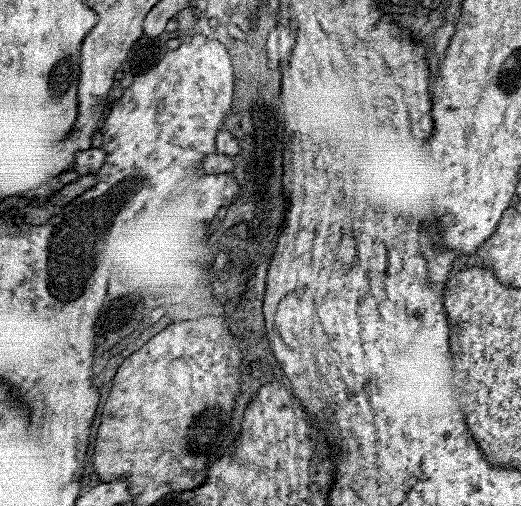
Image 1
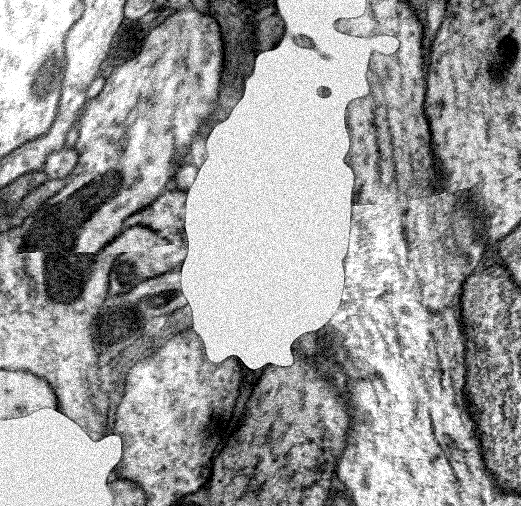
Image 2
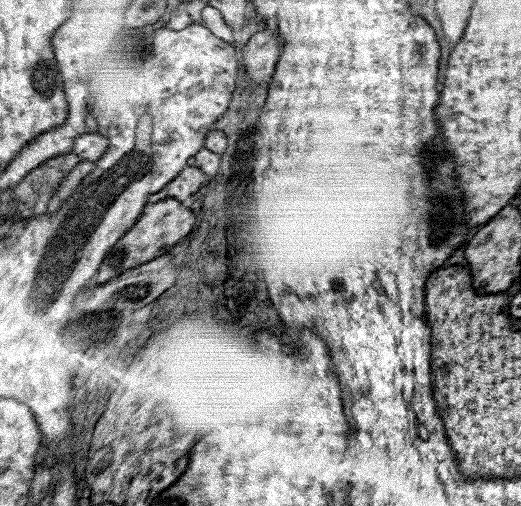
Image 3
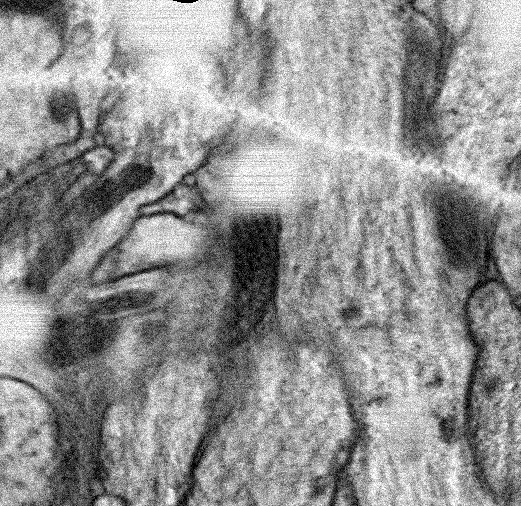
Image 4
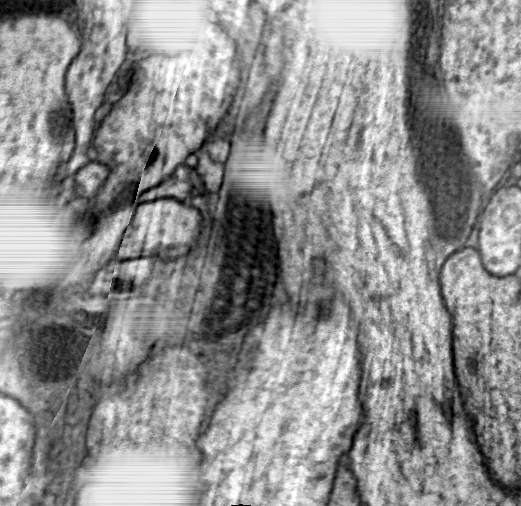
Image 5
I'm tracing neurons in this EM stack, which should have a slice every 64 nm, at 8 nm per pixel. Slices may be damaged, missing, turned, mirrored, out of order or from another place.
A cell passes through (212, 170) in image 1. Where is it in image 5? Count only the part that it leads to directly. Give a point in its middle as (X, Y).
(212, 176)

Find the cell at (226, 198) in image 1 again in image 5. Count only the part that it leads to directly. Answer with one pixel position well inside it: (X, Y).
(178, 186)

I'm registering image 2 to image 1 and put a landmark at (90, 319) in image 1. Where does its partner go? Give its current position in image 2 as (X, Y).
(94, 322)

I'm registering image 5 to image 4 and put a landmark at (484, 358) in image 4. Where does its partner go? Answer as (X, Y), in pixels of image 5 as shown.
(458, 326)

